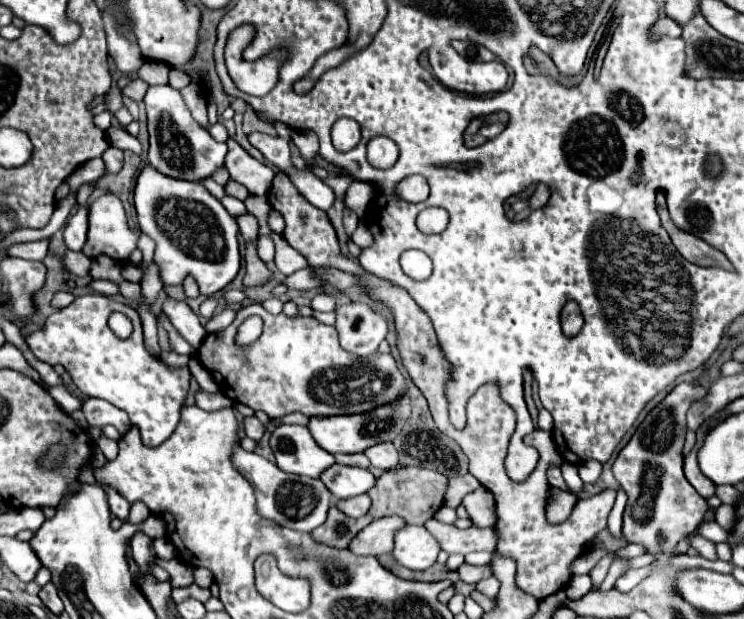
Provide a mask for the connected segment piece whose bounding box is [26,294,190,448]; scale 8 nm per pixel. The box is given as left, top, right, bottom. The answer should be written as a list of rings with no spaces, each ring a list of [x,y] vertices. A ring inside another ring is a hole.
[[[84,294],[70,306],[56,310],[42,330],[26,336],[26,342],[38,360],[52,366],[62,364],[82,394],[104,398],[116,408],[128,412],[130,422],[140,430],[144,446],[158,448],[174,432],[188,392],[190,370],[170,370],[146,352],[142,322],[136,308],[102,294]],[[116,310],[126,312],[134,324],[134,332],[126,340],[120,340],[108,328],[108,316]]]

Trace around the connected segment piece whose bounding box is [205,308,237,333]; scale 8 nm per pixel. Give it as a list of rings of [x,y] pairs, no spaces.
[[[225,308],[220,314],[216,314],[206,324],[207,333],[214,333],[228,327],[236,317],[236,311],[231,308]]]

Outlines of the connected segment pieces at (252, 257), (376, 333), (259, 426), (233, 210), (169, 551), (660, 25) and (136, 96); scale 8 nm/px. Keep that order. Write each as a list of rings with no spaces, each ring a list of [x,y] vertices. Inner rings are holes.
[[[256,242],[246,244],[246,276],[244,276],[244,286],[264,286],[272,278],[274,278],[274,274],[266,268],[266,264],[256,254]]]
[[[348,302],[336,308],[340,346],[360,358],[378,350],[388,334],[388,320],[364,302]]]
[[[246,416],[246,418],[244,418],[244,432],[246,432],[246,436],[250,436],[252,440],[260,440],[262,434],[266,432],[266,426],[264,426],[256,416]]]
[[[226,196],[226,198],[222,198],[222,206],[234,216],[234,218],[238,218],[238,216],[242,216],[242,214],[248,214],[246,212],[246,206],[244,206],[244,202],[240,202],[240,200],[236,200],[236,198],[232,198],[232,196]]]
[[[154,540],[154,550],[164,560],[170,560],[170,558],[176,556],[176,548],[172,546],[170,540]]]
[[[658,18],[658,22],[650,28],[650,38],[658,38],[658,36],[670,36],[670,38],[678,38],[682,34],[682,26],[672,22],[670,18]]]
[[[136,78],[136,80],[132,80],[126,88],[122,88],[121,92],[124,96],[128,96],[128,98],[132,98],[132,100],[140,102],[140,100],[144,98],[144,94],[146,94],[146,88],[148,88],[148,84]]]

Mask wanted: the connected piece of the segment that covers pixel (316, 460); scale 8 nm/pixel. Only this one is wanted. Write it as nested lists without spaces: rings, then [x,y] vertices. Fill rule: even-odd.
[[[282,424],[270,434],[270,446],[280,470],[318,478],[334,464],[334,456],[322,450],[306,426]]]

